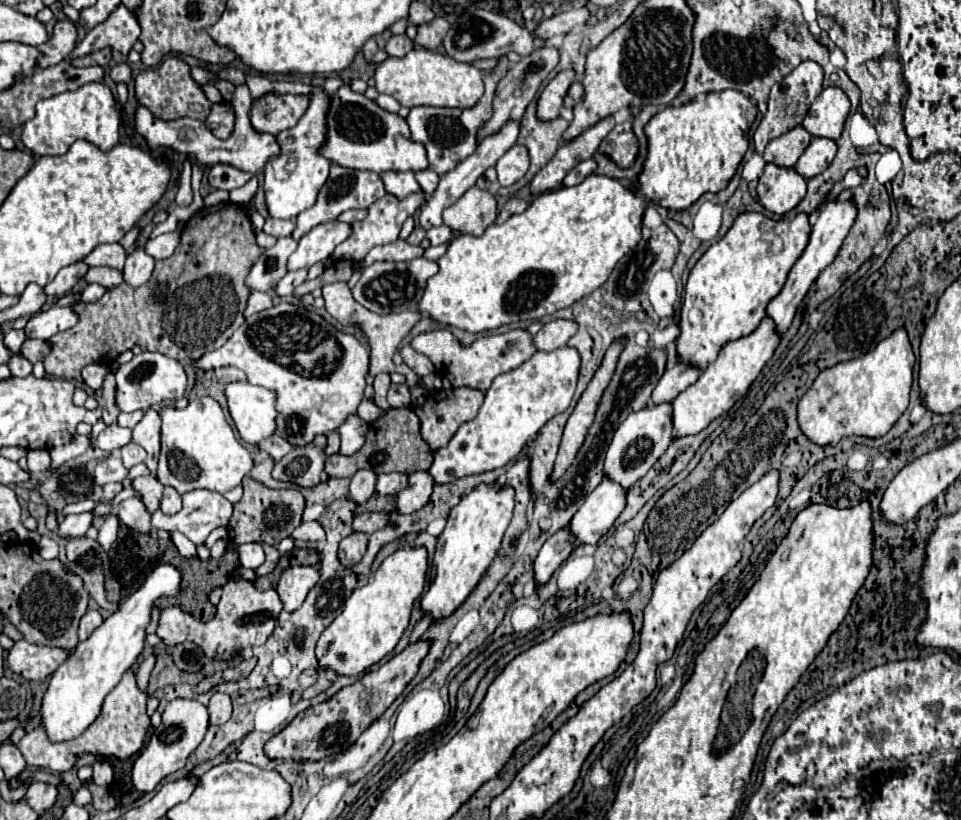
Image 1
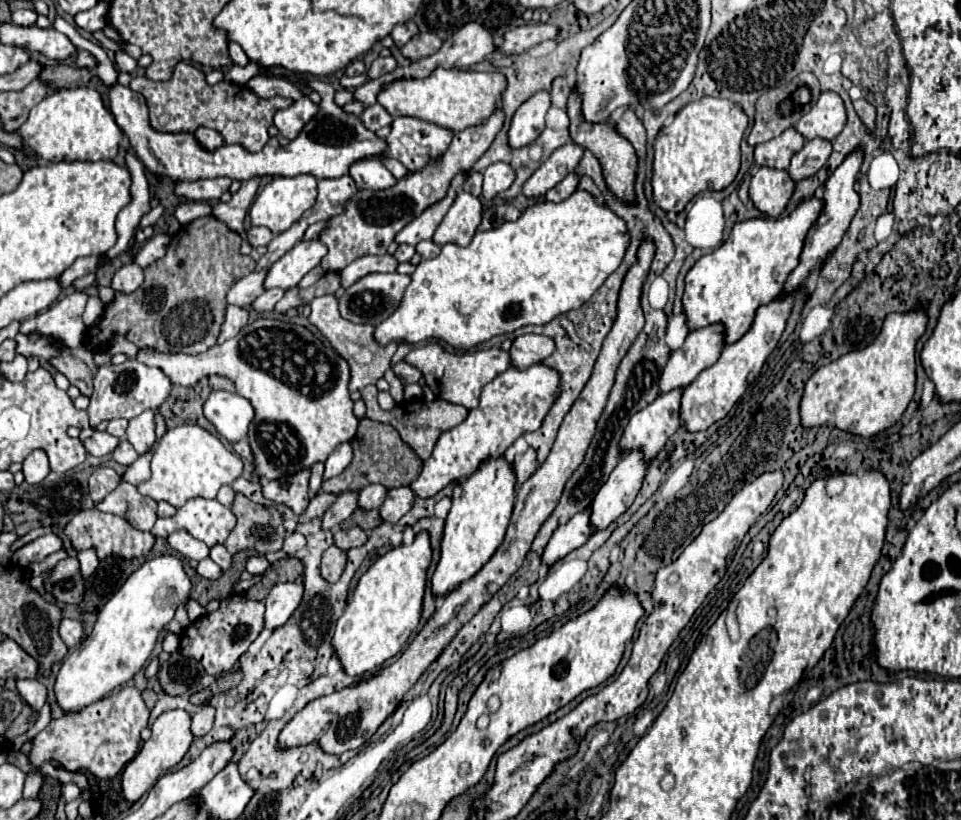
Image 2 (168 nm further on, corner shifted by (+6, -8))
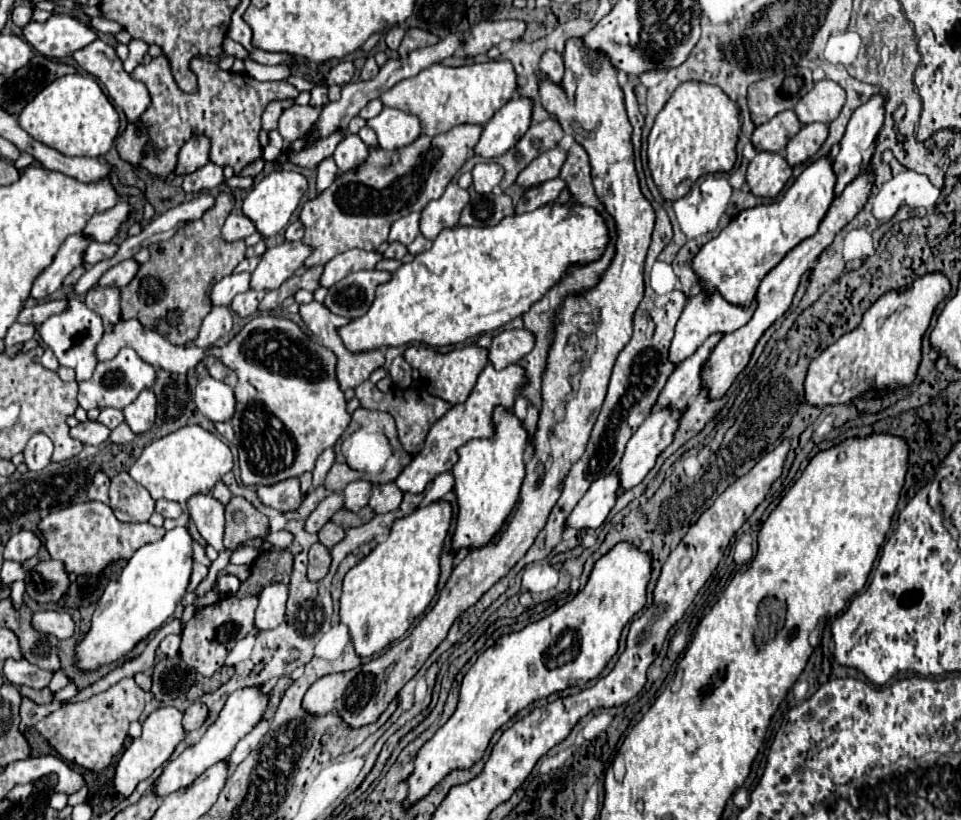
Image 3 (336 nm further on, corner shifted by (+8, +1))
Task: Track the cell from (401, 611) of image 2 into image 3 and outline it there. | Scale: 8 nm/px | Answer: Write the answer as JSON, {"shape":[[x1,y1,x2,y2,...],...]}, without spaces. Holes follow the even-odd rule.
{"shape":[[431,503,395,521,389,537,343,579,341,623,347,625,359,657,371,657,401,639,437,593,439,555,451,525,451,505]]}

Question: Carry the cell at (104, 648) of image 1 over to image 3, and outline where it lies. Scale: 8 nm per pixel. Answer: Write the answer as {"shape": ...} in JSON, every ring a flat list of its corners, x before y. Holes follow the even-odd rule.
{"shape":[[175,527,163,539,143,545,129,559,119,579,103,591,91,619,91,629,75,647,75,667,83,673,121,661,151,631,157,631,173,615,191,577,191,535,185,527]]}

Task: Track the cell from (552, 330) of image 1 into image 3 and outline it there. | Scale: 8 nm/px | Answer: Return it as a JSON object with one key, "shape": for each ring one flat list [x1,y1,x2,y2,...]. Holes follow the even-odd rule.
{"shape":[[507,329,493,337,493,345,489,347,491,365,495,369,505,369,525,357,533,345,535,337,527,329]]}

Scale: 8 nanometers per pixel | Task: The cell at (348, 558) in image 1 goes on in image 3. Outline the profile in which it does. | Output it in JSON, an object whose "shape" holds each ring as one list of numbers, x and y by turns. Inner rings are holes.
{"shape":[[315,543,309,549,309,571,307,577,311,581,321,581,327,573,329,573,329,565,331,565,331,553,323,543]]}

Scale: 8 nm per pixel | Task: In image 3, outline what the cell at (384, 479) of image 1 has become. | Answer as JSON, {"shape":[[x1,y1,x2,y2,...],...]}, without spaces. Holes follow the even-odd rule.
{"shape":[[353,481,349,483,345,489,343,489,343,497,345,497,345,509,349,511,359,511,361,507,365,507,369,503,369,497,371,497,371,489,373,489,373,483,371,481]]}

